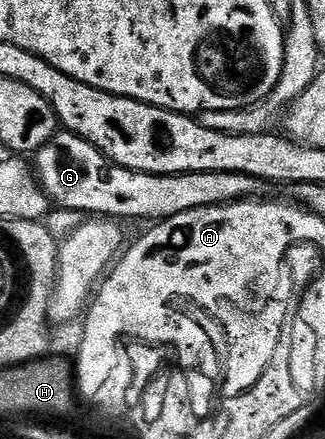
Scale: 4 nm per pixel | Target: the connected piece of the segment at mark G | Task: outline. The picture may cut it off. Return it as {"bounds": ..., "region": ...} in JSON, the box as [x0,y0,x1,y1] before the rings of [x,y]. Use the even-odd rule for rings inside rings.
{"bounds":[35,131,267,223],"region":[[[68,131],[58,132],[56,137],[52,137],[50,141],[43,146],[43,148],[35,155],[35,168],[38,172],[38,177],[41,180],[41,185],[45,188],[45,194],[50,199],[50,202],[58,210],[68,211],[76,213],[78,215],[100,215],[105,219],[122,219],[121,217],[138,217],[141,221],[149,221],[145,223],[156,223],[158,221],[164,221],[167,217],[174,217],[179,215],[183,211],[191,211],[192,209],[198,209],[199,207],[211,207],[212,205],[230,205],[233,201],[243,201],[246,199],[257,199],[262,196],[261,193],[264,189],[267,189],[266,182],[261,181],[257,177],[251,175],[243,175],[242,173],[176,173],[175,175],[163,175],[160,177],[158,173],[140,173],[139,171],[131,171],[130,169],[124,169],[115,164],[114,161],[107,160],[98,149],[91,143],[87,143],[82,137],[75,136],[74,133]]]}

